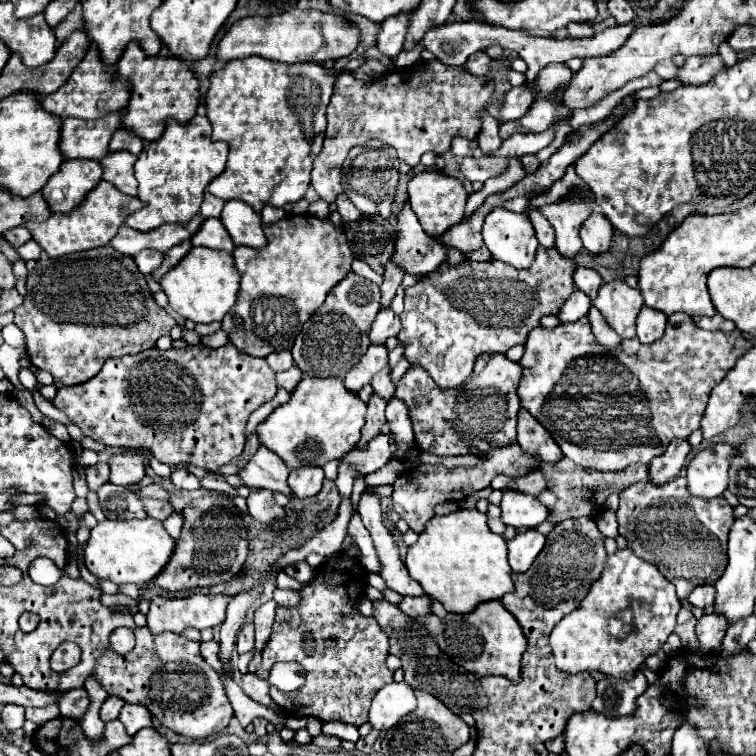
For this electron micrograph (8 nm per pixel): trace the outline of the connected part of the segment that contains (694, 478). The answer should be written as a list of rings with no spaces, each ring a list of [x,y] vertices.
[[[714,443],[696,453],[688,465],[688,491],[698,497],[720,497],[728,487],[728,467],[736,445]]]

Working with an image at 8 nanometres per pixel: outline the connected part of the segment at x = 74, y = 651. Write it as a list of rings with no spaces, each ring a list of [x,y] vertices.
[[[62,643],[52,653],[52,669],[58,673],[64,673],[80,663],[80,647],[76,643]]]

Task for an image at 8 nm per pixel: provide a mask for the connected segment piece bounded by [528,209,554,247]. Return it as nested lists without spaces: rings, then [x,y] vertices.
[[[532,209],[528,213],[528,219],[532,221],[534,229],[536,229],[536,237],[540,241],[542,247],[552,247],[554,245],[554,231],[552,231],[552,225],[548,223],[548,219],[544,219],[544,215],[540,215],[538,209]]]

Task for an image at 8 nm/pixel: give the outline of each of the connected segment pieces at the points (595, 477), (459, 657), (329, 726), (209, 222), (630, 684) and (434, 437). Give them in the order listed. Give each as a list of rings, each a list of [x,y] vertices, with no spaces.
[[[562,459],[560,463],[542,463],[542,465],[540,465],[540,471],[544,473],[544,477],[546,477],[546,481],[548,481],[548,489],[552,489],[552,491],[558,495],[558,501],[556,501],[556,505],[550,509],[550,513],[552,513],[552,521],[554,521],[554,523],[560,523],[560,521],[570,519],[570,517],[582,517],[582,515],[596,517],[596,515],[600,515],[606,497],[608,497],[612,491],[620,493],[620,491],[624,491],[628,485],[642,481],[642,479],[646,477],[648,465],[632,463],[632,465],[628,465],[624,471],[618,471],[618,473],[598,473],[598,471],[580,469],[580,467],[576,467],[570,459]]]
[[[486,601],[476,607],[476,611],[468,615],[448,613],[446,619],[438,619],[436,615],[420,617],[418,623],[426,625],[430,635],[436,639],[440,649],[466,671],[486,677],[486,675],[506,675],[512,681],[520,679],[520,659],[526,651],[526,635],[516,621],[516,617],[502,607],[500,601]]]
[[[326,721],[322,725],[322,733],[336,735],[336,737],[346,739],[346,741],[352,741],[352,743],[356,743],[360,739],[358,729],[354,725],[350,725],[350,723],[344,723],[344,721]]]
[[[208,217],[204,221],[204,227],[200,227],[200,231],[196,231],[196,235],[192,235],[190,243],[192,243],[192,247],[222,249],[226,253],[232,253],[232,249],[234,249],[234,243],[232,243],[228,231],[224,231],[224,225],[216,217]]]
[[[638,671],[630,681],[606,677],[598,681],[598,695],[592,703],[592,711],[608,715],[608,717],[634,715],[636,699],[646,689],[648,689],[648,681],[642,671]]]
[[[486,353],[486,355],[478,357],[474,371],[470,375],[470,381],[468,383],[464,381],[460,387],[450,389],[450,391],[436,387],[436,383],[432,383],[432,377],[422,367],[410,367],[406,371],[406,375],[398,381],[394,397],[412,399],[412,405],[414,405],[410,409],[412,423],[432,423],[432,427],[430,427],[432,431],[426,431],[428,437],[418,437],[418,439],[428,439],[428,441],[418,441],[420,447],[428,447],[422,451],[430,451],[438,457],[446,457],[446,455],[466,455],[466,453],[470,453],[470,449],[474,449],[474,455],[486,455],[500,447],[508,447],[516,441],[516,413],[520,409],[520,399],[516,395],[518,379],[520,379],[518,363],[508,361],[500,353],[494,353],[494,355]]]

